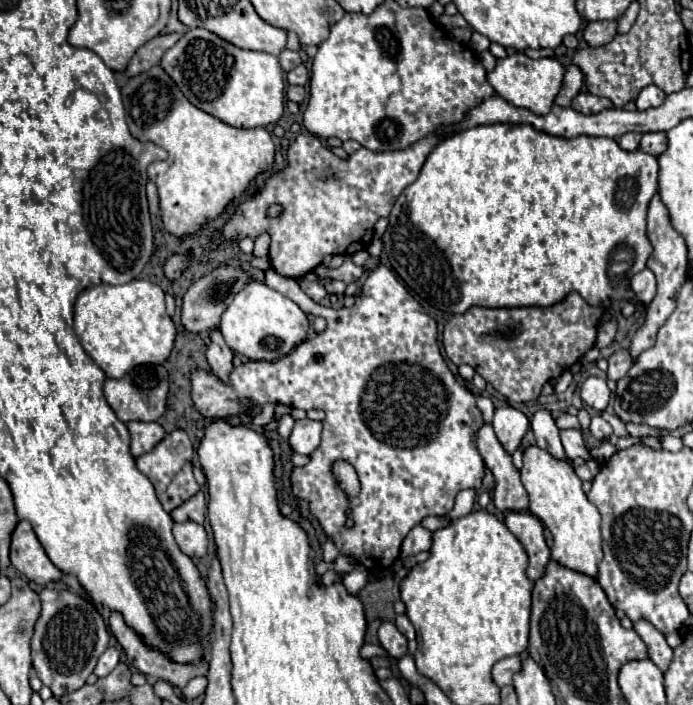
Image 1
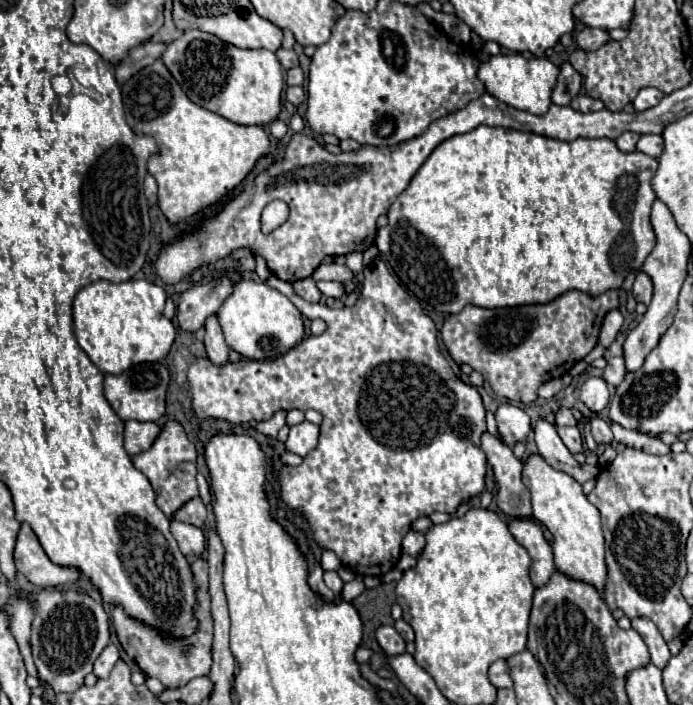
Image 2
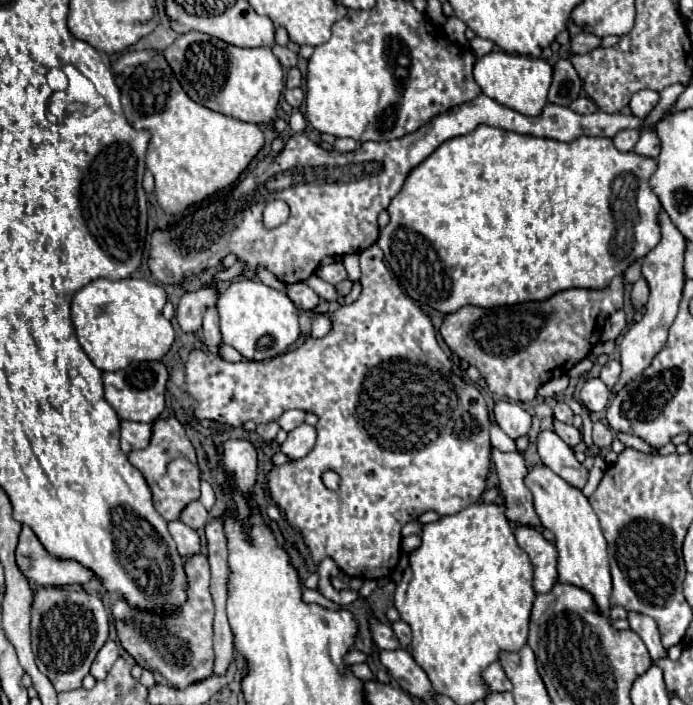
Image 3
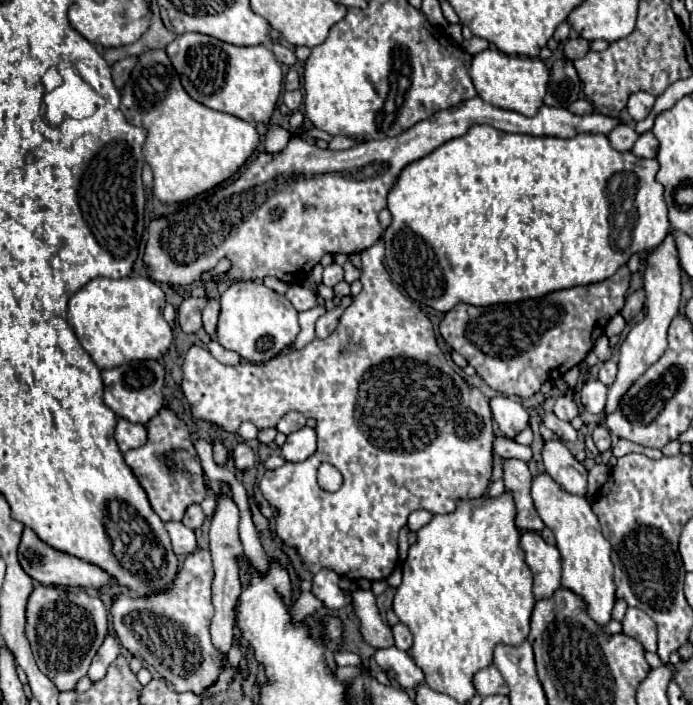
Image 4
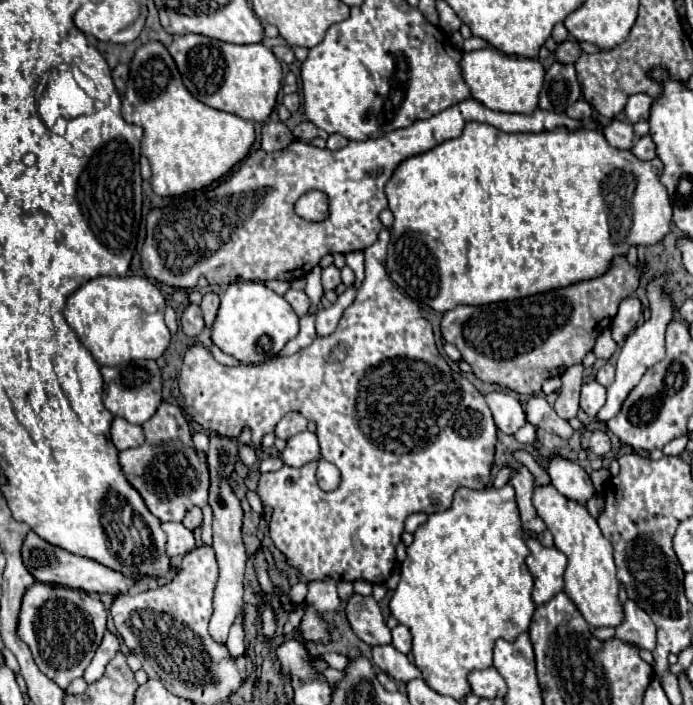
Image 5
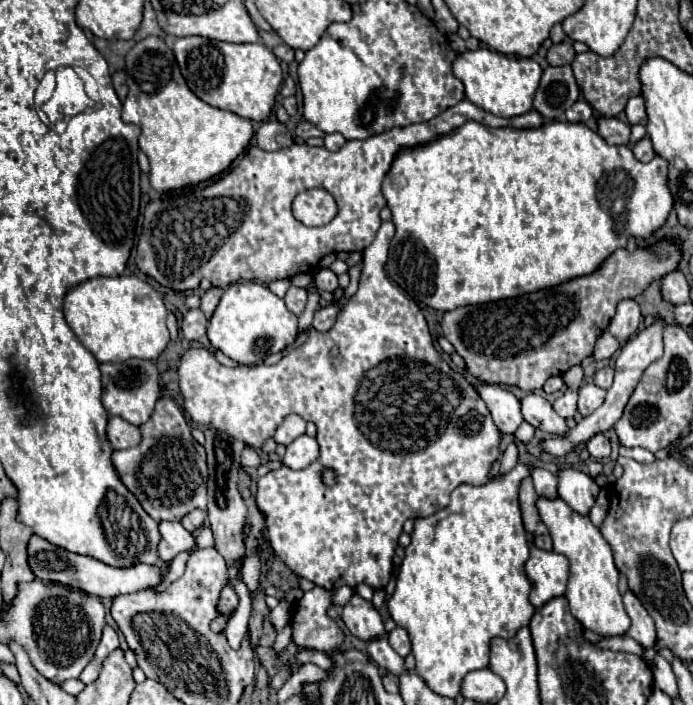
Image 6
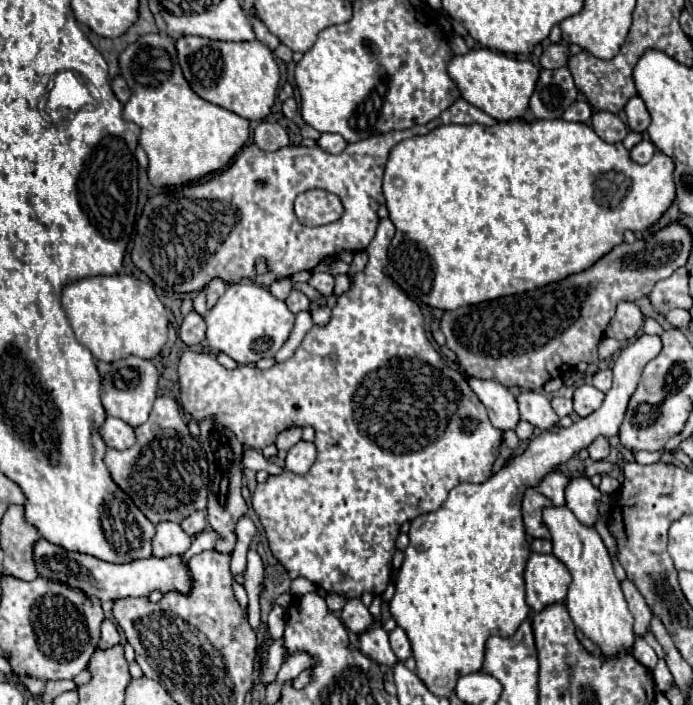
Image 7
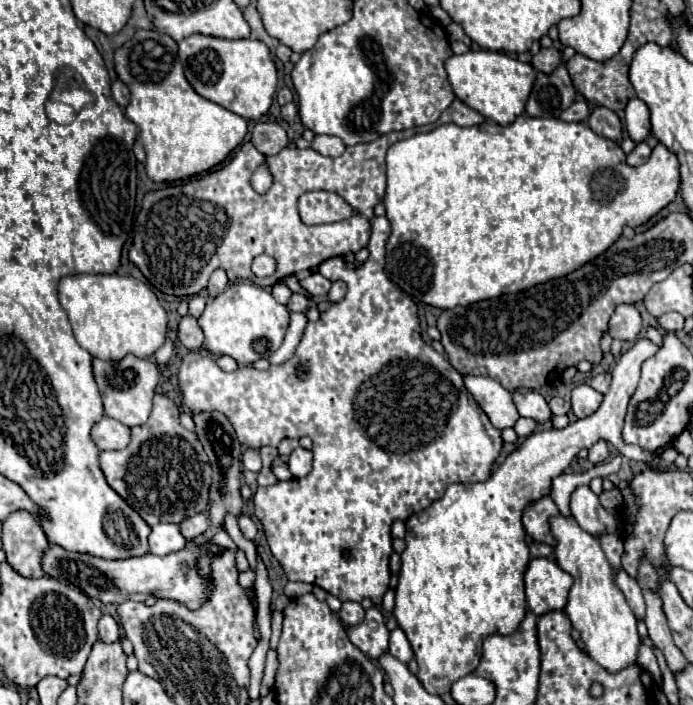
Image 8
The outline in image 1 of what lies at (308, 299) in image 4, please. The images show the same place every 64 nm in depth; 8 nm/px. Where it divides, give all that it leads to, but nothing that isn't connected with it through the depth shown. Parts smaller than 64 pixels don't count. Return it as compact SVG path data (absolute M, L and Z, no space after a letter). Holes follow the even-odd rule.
M302 278L302 280L298 280L298 284L300 284L300 288L302 288L314 302L320 302L320 300L326 296L326 290L324 290L322 284L318 284L318 282L310 282L310 280Z

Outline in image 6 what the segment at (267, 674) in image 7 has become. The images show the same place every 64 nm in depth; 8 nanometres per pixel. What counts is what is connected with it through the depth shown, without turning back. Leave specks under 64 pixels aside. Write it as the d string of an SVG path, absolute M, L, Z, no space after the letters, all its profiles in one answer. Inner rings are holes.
M290 624L276 636L276 642L274 642L274 656L278 658L290 644Z

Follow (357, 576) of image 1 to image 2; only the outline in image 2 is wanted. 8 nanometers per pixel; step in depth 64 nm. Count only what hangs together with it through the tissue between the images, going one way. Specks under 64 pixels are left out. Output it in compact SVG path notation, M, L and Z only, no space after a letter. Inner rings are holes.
M358 576L358 580L354 578L352 582L348 582L348 584L344 584L344 592L342 592L342 598L346 600L346 602L352 602L356 596L360 596L364 592L364 582L362 582L362 578Z

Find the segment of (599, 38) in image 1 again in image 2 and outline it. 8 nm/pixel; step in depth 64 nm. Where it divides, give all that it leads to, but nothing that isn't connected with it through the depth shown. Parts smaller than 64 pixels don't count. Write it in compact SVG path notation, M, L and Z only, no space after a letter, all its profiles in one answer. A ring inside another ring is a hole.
M584 28L576 34L576 46L586 52L598 50L606 42L608 42L608 32L598 30L598 28Z

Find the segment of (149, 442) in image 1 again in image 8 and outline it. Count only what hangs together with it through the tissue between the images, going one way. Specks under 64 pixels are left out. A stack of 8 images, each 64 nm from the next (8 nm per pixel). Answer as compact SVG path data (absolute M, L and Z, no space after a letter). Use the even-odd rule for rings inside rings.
M104 416L100 422L96 422L92 426L92 442L100 448L100 450L122 450L128 446L130 440L130 428L120 424L118 420L112 420L108 416Z

